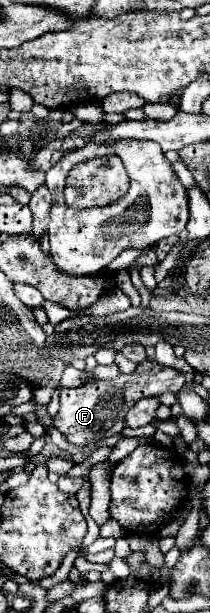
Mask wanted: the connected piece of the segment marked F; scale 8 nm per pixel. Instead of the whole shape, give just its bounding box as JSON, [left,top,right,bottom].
[54,361,184,447]

